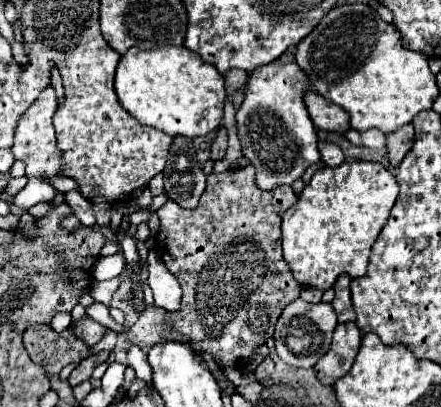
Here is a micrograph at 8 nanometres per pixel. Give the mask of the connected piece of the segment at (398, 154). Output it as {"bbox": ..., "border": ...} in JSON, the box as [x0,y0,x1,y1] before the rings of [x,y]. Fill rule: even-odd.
{"bbox":[387,125,415,167],"border":[[[405,125],[387,135],[387,151],[389,151],[389,161],[393,167],[403,161],[407,151],[413,147],[413,141],[415,141],[415,131],[411,125]]]}

